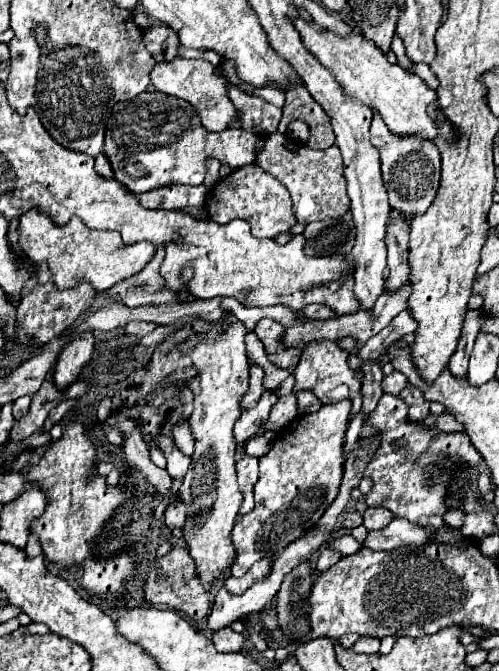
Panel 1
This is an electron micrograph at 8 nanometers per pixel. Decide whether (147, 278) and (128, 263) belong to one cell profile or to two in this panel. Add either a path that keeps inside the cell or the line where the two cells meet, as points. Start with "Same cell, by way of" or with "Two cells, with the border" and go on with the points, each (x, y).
Two cells, with the border (100, 295), (115, 286), (115, 284), (141, 272), (156, 256), (157, 246)

